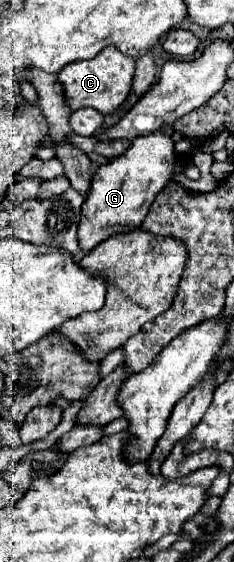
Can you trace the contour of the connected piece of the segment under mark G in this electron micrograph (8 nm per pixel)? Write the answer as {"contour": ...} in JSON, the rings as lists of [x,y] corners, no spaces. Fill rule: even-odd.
{"contour":[[[163,124],[157,132],[133,138],[131,146],[121,156],[115,156],[97,168],[91,178],[89,196],[81,208],[79,246],[83,252],[89,252],[109,236],[135,228],[143,222],[157,192],[161,192],[161,188],[173,178],[175,150],[171,134],[173,126]]]}

